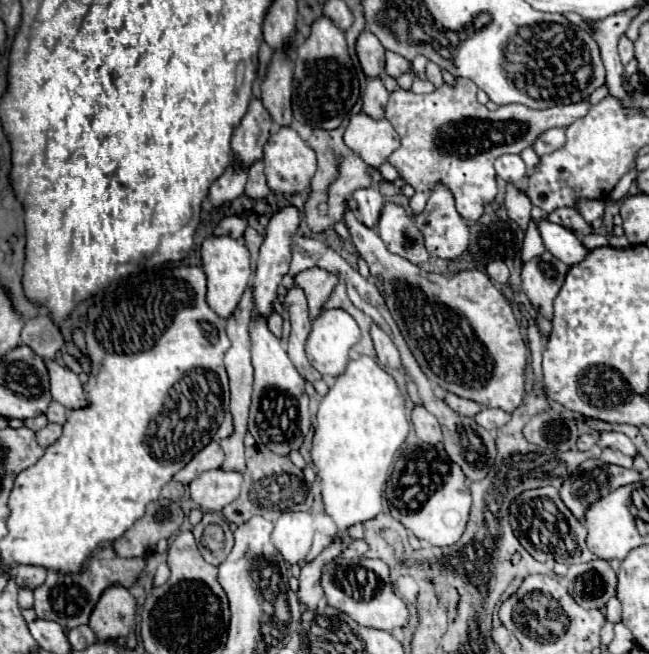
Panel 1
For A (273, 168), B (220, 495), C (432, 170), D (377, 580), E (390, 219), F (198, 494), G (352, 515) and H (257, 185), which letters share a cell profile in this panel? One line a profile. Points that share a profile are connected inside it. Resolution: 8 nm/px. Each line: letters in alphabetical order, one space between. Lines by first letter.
A
B F
C
D
E
G
H

